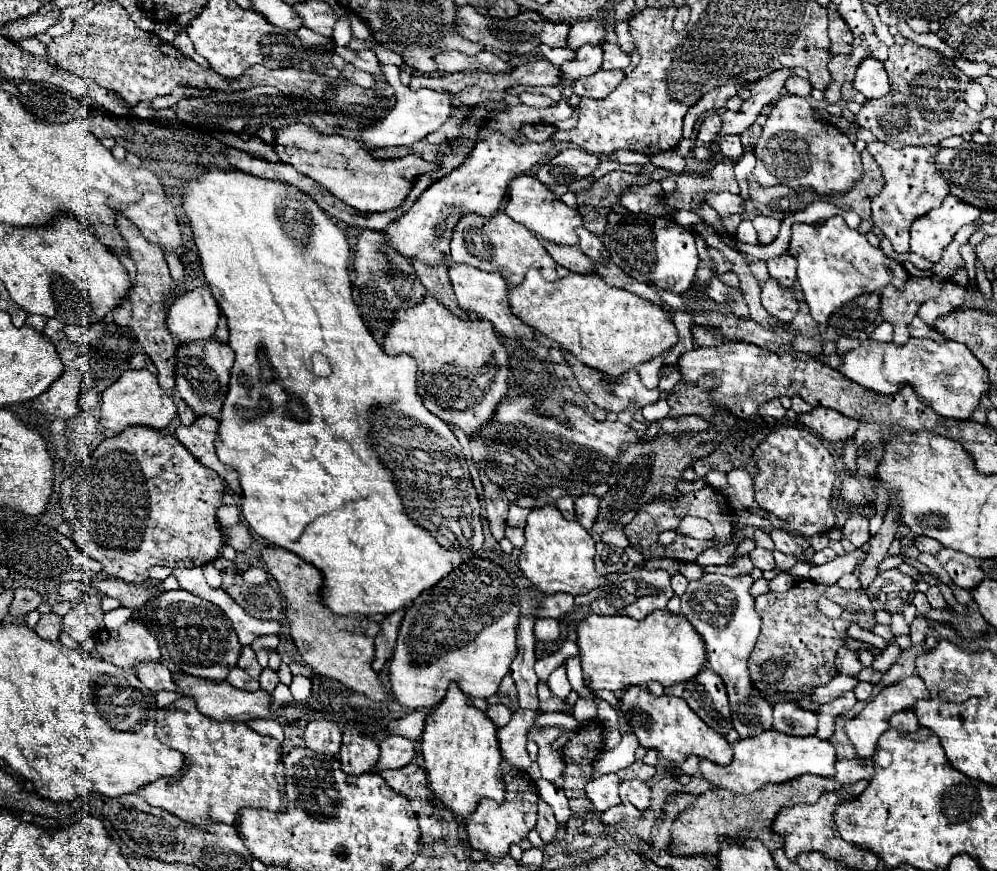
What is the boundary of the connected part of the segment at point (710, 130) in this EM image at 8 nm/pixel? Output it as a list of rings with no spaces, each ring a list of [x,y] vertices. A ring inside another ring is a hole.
[[[719,114],[707,116],[699,128],[699,136],[695,140],[695,146],[709,146],[713,142],[713,138],[719,134],[719,130],[721,130],[721,116]]]

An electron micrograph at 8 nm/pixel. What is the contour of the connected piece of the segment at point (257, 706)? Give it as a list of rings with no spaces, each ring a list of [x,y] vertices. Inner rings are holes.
[[[175,674],[175,682],[179,684],[181,694],[193,696],[195,702],[197,702],[197,708],[201,710],[201,714],[205,714],[205,716],[209,716],[213,720],[247,722],[247,720],[253,720],[253,718],[267,718],[267,720],[275,718],[275,708],[273,708],[271,696],[265,694],[265,690],[247,692],[247,690],[233,688],[227,682],[209,682],[209,680],[203,680],[203,678],[181,676],[181,674]]]

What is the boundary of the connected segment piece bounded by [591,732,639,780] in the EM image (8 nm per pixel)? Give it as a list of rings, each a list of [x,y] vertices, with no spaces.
[[[621,732],[621,744],[613,750],[601,750],[599,756],[591,764],[591,780],[609,772],[617,772],[635,762],[635,750],[639,742],[635,734]]]

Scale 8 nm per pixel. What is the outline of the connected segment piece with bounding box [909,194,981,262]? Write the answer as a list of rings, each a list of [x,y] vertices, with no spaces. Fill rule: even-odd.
[[[949,194],[939,208],[913,220],[909,250],[929,262],[937,262],[943,248],[953,240],[957,230],[979,220],[979,214],[979,208],[969,206]]]

